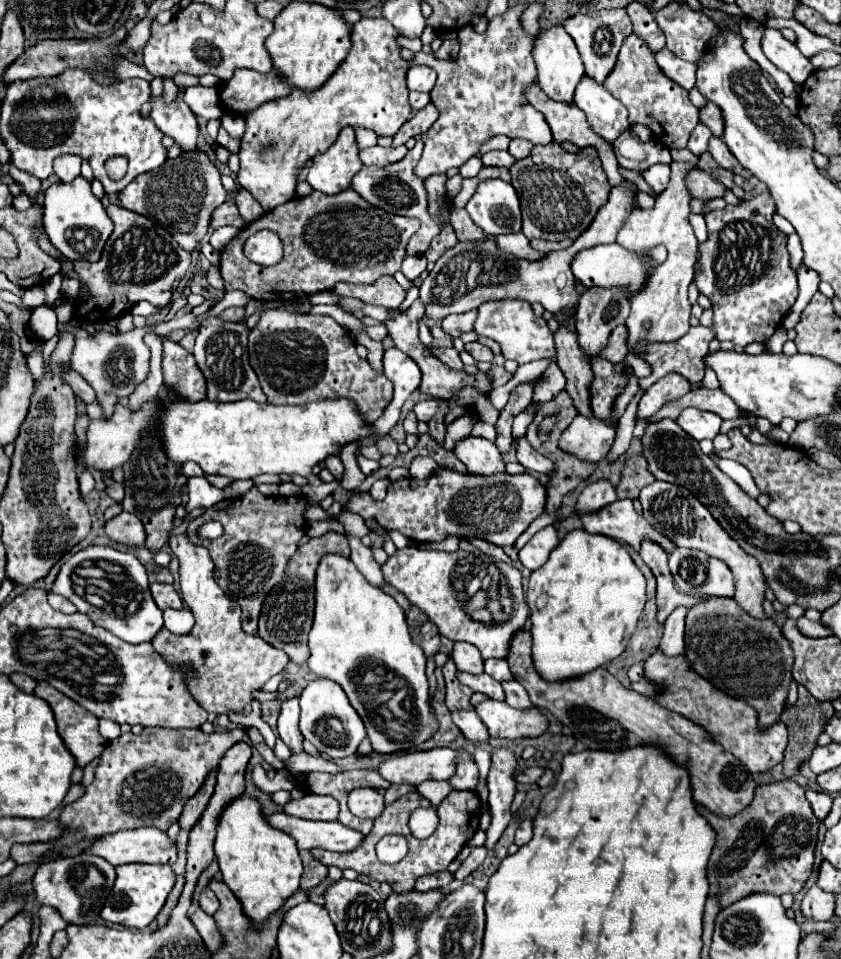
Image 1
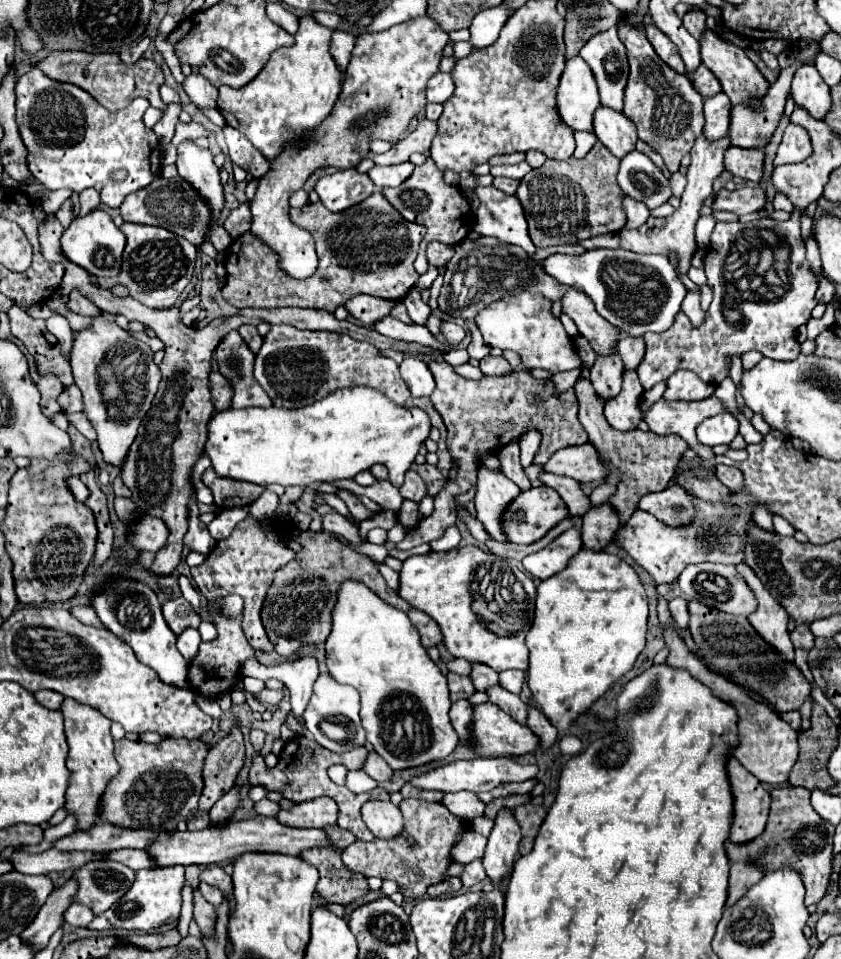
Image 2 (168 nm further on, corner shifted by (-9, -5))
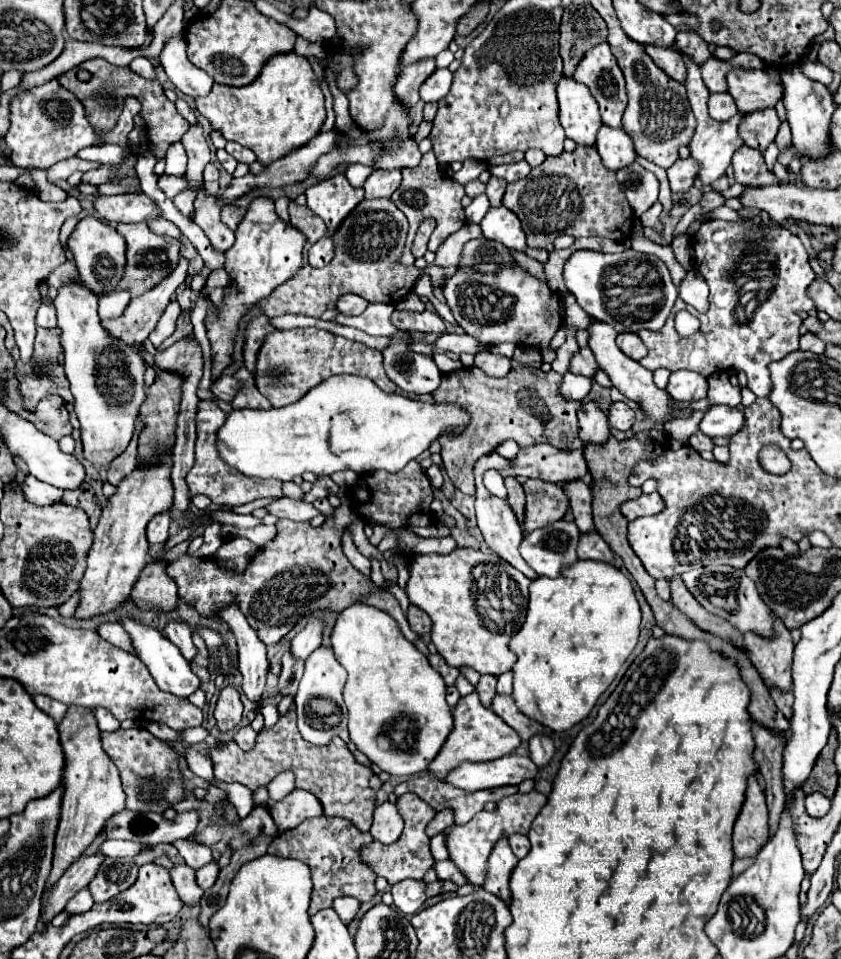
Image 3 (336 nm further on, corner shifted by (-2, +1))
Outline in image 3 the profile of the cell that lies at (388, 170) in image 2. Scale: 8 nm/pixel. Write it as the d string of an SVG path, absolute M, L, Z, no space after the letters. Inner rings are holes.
M374 170L364 184L364 198L390 198L400 186L400 170Z

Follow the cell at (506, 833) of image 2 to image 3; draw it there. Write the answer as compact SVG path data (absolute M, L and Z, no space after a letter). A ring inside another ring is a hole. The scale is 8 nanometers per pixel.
M502 838L490 854L484 890L490 894L496 894L506 904L510 904L510 884L508 882L510 882L510 874L516 864L518 864L518 858L510 850L508 838Z

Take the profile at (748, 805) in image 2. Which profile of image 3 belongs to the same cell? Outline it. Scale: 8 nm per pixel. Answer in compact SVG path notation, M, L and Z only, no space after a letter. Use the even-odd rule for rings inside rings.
M754 776L748 780L746 802L734 824L734 854L738 858L754 858L768 842L768 808L766 798Z

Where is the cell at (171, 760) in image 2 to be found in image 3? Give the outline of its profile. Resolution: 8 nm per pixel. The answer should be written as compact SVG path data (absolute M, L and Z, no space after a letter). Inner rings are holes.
M120 728L116 732L102 732L100 740L106 754L112 758L120 772L122 788L126 792L126 808L138 812L152 810L162 814L166 808L170 808L170 804L182 800L184 784L178 772L178 754L166 742L154 738L144 728Z

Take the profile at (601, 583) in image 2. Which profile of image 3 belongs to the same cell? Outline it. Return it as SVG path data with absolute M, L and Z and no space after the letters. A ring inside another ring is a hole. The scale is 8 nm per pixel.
M578 560L562 570L558 578L540 576L530 584L530 604L526 622L520 632L512 636L510 650L518 660L512 666L514 674L514 702L522 714L534 718L542 726L564 732L582 722L598 698L612 684L624 660L632 654L640 634L640 606L634 596L630 580L614 566L592 560Z

